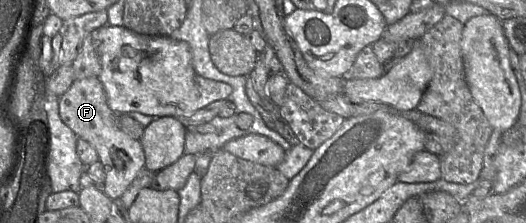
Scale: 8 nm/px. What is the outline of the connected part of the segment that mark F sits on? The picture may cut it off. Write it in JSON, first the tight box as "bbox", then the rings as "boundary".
{"bbox":[59,77,145,200],"boundary":[[[98,77],[76,79],[59,98],[60,117],[76,134],[90,142],[99,154],[106,172],[104,193],[118,200],[137,174],[145,167],[145,153],[140,140],[130,137],[119,127],[119,115],[107,103],[104,86]]]}

